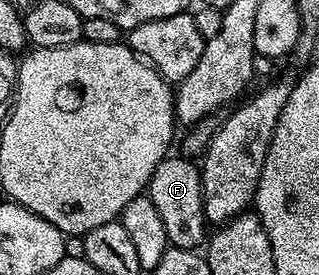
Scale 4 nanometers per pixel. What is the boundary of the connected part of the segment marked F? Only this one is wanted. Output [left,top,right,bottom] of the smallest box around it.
[149,156,209,251]

